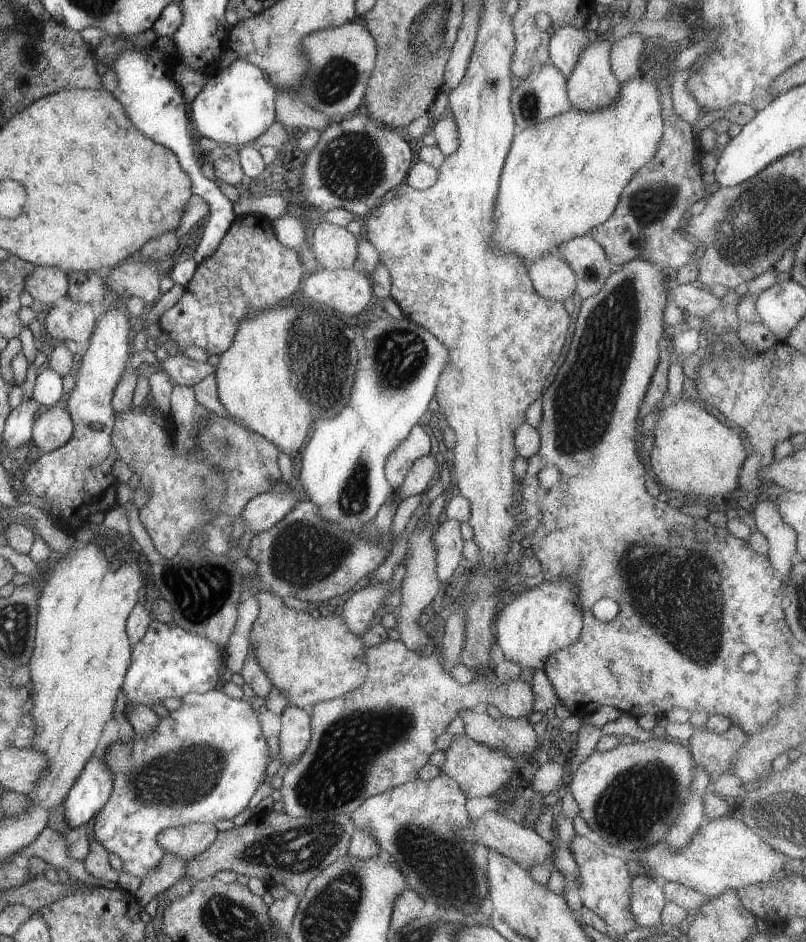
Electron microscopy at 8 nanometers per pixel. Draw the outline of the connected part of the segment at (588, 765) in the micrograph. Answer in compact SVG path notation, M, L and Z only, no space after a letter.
M651 738L618 744L605 751L593 750L585 756L571 776L567 776L565 786L577 803L581 818L591 831L603 842L621 848L626 856L651 846L664 837L667 828L680 813L682 804L690 797L690 784L694 779L694 760L686 746L667 742L667 739Z

